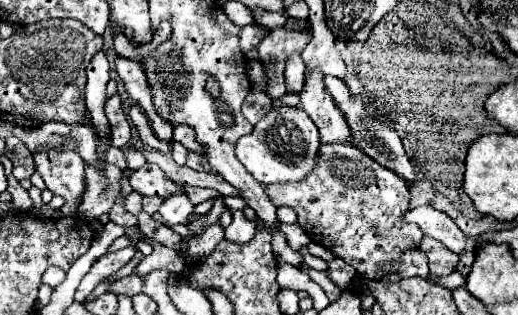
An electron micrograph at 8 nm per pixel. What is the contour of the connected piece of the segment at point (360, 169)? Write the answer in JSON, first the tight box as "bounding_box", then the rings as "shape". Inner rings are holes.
{"bounding_box":[264,143,422,281],"shape":[[[320,143],[316,167],[302,181],[272,183],[272,185],[266,185],[264,189],[276,207],[288,205],[296,211],[300,227],[308,233],[308,237],[314,243],[330,249],[336,257],[352,265],[356,273],[366,275],[368,279],[374,279],[374,281],[378,281],[378,277],[374,277],[374,269],[378,269],[378,265],[386,265],[386,261],[394,261],[394,257],[398,257],[402,249],[418,247],[422,241],[420,227],[404,221],[404,215],[410,209],[408,207],[410,191],[406,181],[402,181],[400,177],[394,177],[394,173],[390,173],[388,169],[382,169],[376,161],[370,161],[366,153],[362,153],[358,147],[350,143]]]}

